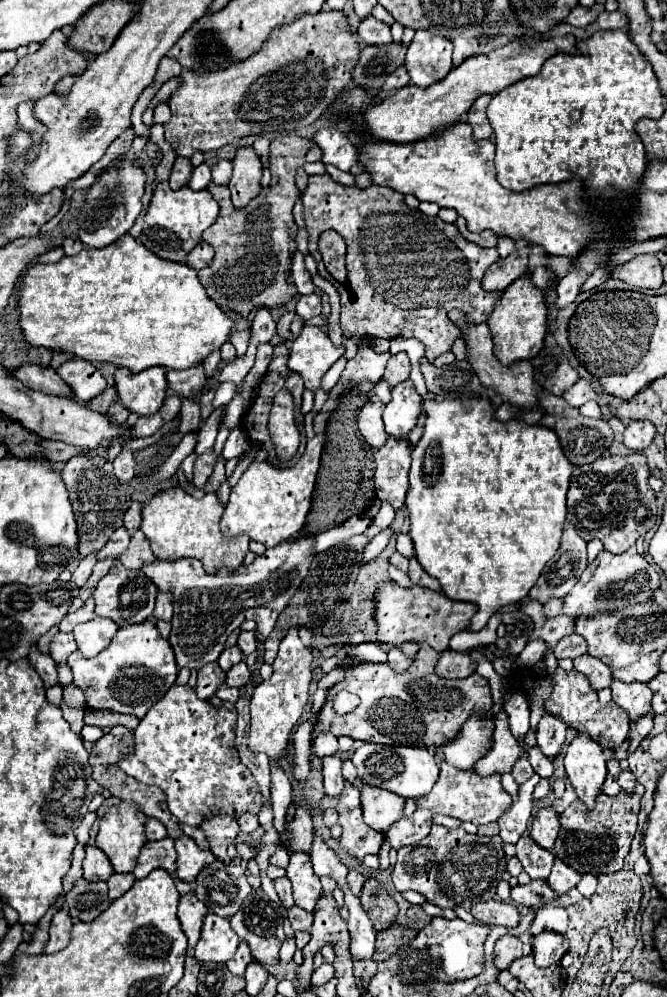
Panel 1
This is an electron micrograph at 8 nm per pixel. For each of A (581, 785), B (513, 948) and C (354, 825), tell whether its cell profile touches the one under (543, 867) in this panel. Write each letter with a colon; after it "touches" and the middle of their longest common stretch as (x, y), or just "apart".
A: apart
B: apart
C: apart

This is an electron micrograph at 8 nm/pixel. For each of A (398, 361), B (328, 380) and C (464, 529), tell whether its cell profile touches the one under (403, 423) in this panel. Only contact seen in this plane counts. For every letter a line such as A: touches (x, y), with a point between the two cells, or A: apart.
A: touches (400, 382)
B: apart
C: touches (416, 389)

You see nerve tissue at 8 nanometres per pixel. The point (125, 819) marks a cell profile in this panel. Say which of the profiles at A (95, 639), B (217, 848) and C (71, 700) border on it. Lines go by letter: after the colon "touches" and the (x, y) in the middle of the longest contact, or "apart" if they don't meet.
A: apart
B: apart
C: apart

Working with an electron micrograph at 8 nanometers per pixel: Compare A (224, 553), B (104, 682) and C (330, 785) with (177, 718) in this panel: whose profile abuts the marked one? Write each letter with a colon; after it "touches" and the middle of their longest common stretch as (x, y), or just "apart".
A: apart
B: touches (157, 701)
C: apart

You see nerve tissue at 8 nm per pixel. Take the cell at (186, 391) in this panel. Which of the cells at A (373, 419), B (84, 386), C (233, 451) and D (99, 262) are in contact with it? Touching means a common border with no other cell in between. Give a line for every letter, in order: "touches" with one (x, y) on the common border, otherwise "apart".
A: apart
B: apart
C: apart
D: touches (184, 369)

